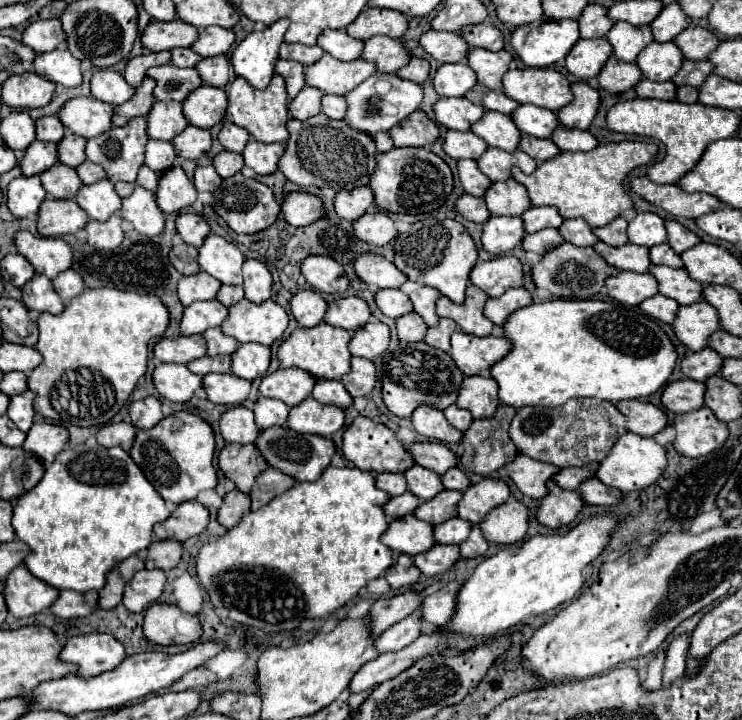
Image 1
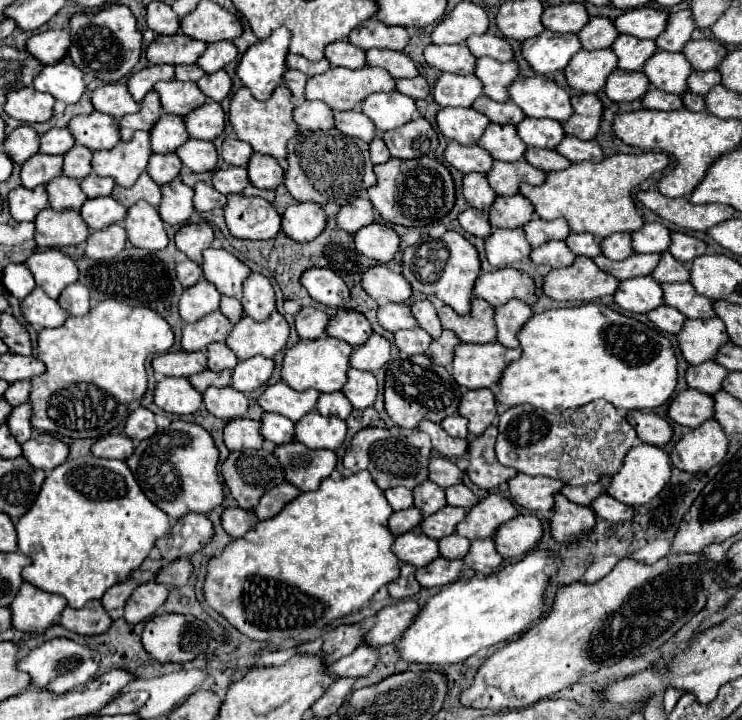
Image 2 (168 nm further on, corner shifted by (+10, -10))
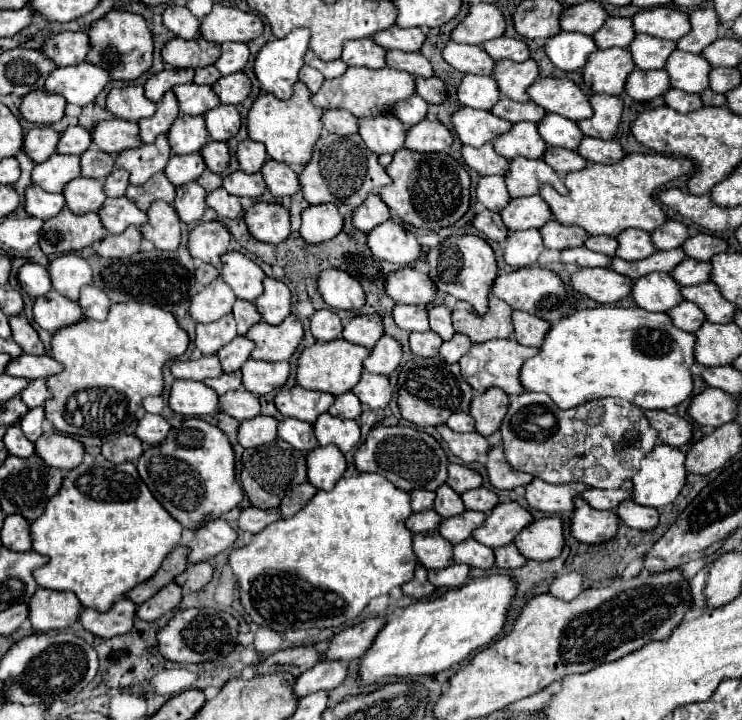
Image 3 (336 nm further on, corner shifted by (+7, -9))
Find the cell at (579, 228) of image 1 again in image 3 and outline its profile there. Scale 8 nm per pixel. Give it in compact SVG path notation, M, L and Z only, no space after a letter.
M589 236L589 238L585 240L585 248L589 248L589 250L597 250L599 254L615 256L617 240L611 238L611 236Z

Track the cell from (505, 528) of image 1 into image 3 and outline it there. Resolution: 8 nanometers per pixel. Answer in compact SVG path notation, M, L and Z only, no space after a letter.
M557 516L533 520L533 524L517 534L513 544L527 560L553 560L563 548L563 522Z

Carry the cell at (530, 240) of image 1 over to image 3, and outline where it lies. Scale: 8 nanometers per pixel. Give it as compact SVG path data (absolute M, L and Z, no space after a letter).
M585 246L581 248L571 248L571 250L561 250L561 262L563 264L579 264L581 268L583 266L609 266L609 256L605 254L597 254L597 252L591 252L587 250Z

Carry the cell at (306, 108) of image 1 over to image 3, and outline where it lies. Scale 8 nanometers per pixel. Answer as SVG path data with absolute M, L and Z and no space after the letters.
M325 110L321 116L321 122L327 132L339 134L339 136L349 136L357 132L357 118L347 110Z

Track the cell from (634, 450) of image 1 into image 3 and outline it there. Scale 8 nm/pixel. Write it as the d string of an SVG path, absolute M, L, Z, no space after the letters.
M657 444L631 478L633 502L653 508L671 504L685 484L687 474L683 462L685 452L667 444Z

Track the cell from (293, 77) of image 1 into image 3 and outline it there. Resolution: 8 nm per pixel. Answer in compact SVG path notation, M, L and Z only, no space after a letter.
M303 66L301 72L299 72L299 80L301 80L303 84L307 84L307 88L309 88L311 94L315 94L325 78L323 78L323 74L321 74L319 70L315 70L315 68L311 68L311 66Z

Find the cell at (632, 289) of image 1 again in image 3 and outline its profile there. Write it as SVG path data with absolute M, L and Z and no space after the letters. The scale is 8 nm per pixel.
M661 272L637 278L633 282L631 296L635 304L647 312L667 312L683 300L675 280Z

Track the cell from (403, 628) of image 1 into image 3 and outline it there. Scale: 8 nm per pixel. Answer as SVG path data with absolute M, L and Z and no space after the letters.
M319 662L315 668L303 672L295 682L295 694L299 698L319 692L319 690L333 690L337 688L345 678L349 670L345 662Z

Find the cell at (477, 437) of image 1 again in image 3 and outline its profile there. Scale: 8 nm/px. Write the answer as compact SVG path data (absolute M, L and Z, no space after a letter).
M497 444L497 446L491 446L489 454L487 454L487 462L485 462L485 468L487 468L487 476L489 476L489 482L497 488L497 490L511 490L515 486L527 486L533 476L531 474L525 474L525 472L517 472L509 466L509 462L505 460L503 456L503 446Z

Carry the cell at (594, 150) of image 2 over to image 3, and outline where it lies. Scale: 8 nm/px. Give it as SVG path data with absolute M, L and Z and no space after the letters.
M587 136L577 146L577 152L587 162L601 162L601 164L615 164L623 158L623 150L617 140L597 140Z

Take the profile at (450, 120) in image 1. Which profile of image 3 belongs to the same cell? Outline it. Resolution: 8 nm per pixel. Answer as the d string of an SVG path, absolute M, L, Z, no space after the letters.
M459 108L451 116L451 124L459 140L475 148L495 140L495 136L511 128L507 120L501 120L487 110L475 110L475 108Z

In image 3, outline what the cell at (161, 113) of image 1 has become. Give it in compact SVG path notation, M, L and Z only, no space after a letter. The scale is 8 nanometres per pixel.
M179 116L167 132L173 154L191 154L199 152L205 142L209 142L209 134L205 130L203 116Z

